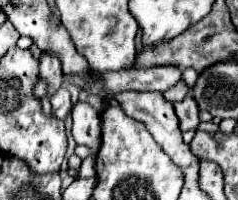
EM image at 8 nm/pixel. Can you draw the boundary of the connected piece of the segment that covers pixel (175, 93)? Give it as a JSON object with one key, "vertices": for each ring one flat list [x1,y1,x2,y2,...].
{"vertices":[[181,80,181,82,175,84,171,90,167,90,165,100,169,100,169,102,179,102,179,100,183,100,183,96,185,96,187,92,189,92,189,86,183,84,183,80]]}

